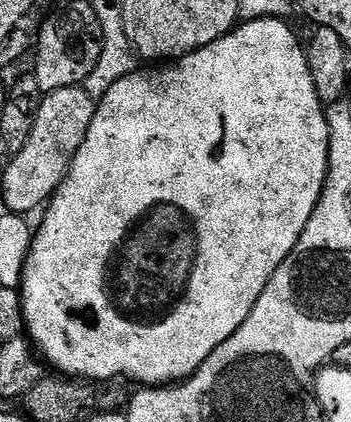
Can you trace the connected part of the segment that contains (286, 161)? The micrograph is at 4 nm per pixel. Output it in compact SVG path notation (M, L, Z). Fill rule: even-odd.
M261 17L255 21L239 24L220 39L208 43L208 47L189 53L187 57L179 57L173 63L162 63L157 67L139 68L124 79L120 79L120 83L112 83L110 90L97 102L94 118L84 135L84 141L80 143L80 147L70 164L70 169L66 172L66 177L58 184L58 189L54 192L54 196L50 198L45 206L44 212L41 214L41 216L43 215L42 222L36 225L33 230L30 250L26 256L26 266L22 272L20 316L24 322L24 329L28 334L29 340L35 350L44 358L47 366L53 367L55 365L58 368L55 370L59 374L83 381L100 382L125 379L138 387L165 387L191 377L202 366L204 359L208 359L208 355L212 355L212 351L216 351L216 347L220 347L220 343L224 343L224 339L228 339L233 335L240 327L240 323L244 323L244 319L248 319L252 307L256 307L256 299L262 294L264 287L268 287L272 275L276 275L280 263L284 263L284 259L288 259L288 255L292 255L300 235L304 235L304 227L308 227L308 219L312 219L312 211L316 211L316 207L320 203L322 192L326 186L326 176L330 170L328 151L330 150L331 137L328 135L326 109L322 104L322 100L316 95L316 85L312 83L312 71L308 67L308 59L306 58L303 42L298 42L297 35L285 25L286 23L280 17Z

